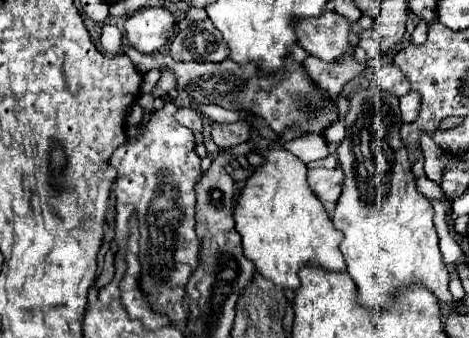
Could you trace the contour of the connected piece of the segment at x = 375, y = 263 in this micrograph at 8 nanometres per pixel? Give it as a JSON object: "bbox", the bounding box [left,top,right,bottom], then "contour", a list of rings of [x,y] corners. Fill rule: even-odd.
{"bbox":[333,87,453,307],"contour":[[[355,87],[349,111],[345,115],[345,139],[337,147],[337,157],[341,163],[341,169],[345,171],[343,181],[343,193],[337,201],[335,213],[333,213],[333,225],[343,233],[341,241],[341,253],[347,263],[347,273],[357,285],[359,291],[359,303],[365,307],[377,307],[377,305],[389,305],[395,291],[411,285],[413,281],[421,281],[429,291],[435,293],[439,301],[451,303],[453,297],[449,293],[449,273],[445,265],[441,263],[441,251],[439,251],[439,239],[437,231],[433,227],[433,205],[431,201],[417,191],[415,175],[411,171],[411,161],[407,157],[407,149],[399,137],[399,129],[403,125],[401,111],[399,111],[399,99],[379,87]],[[367,131],[371,135],[369,147],[373,147],[373,159],[377,165],[377,173],[373,179],[365,179],[363,159],[359,157],[359,143],[363,135],[367,137]]]}

